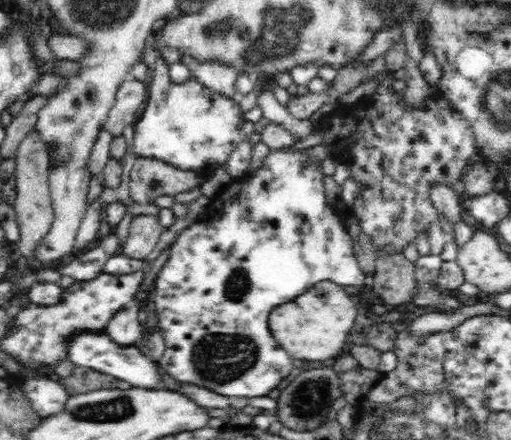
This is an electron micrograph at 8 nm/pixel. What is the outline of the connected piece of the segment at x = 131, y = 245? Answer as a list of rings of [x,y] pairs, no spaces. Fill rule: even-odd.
[[[136,215],[130,220],[128,237],[121,253],[128,258],[144,262],[158,246],[158,238],[165,229],[160,224],[158,216]]]

